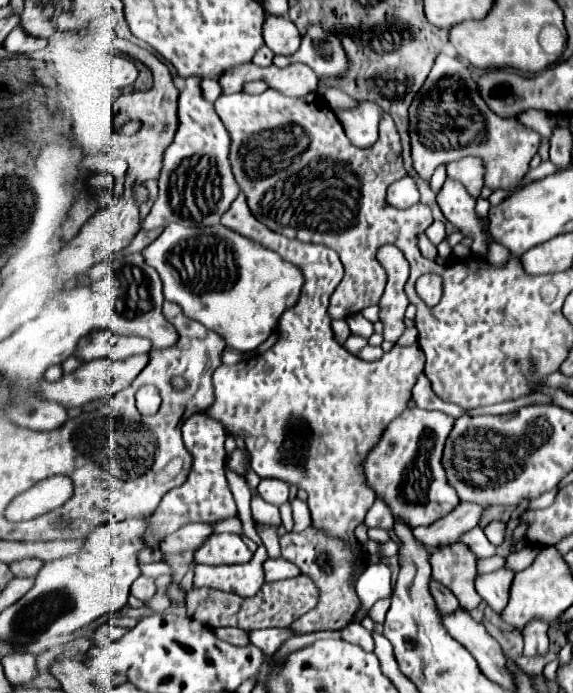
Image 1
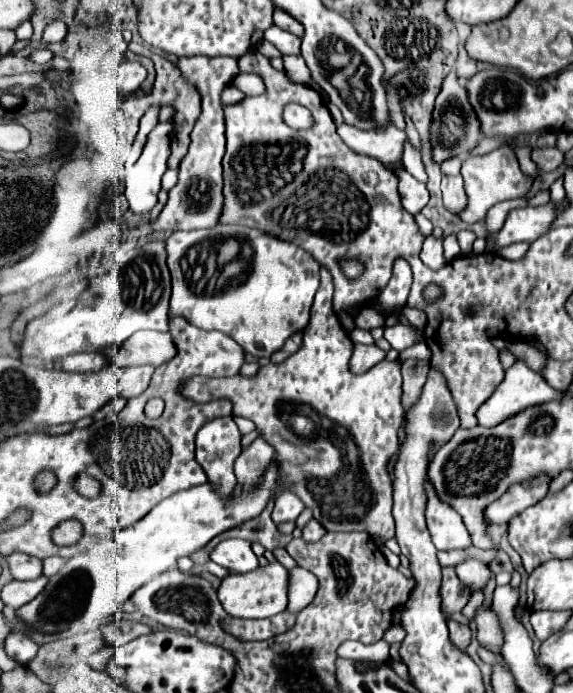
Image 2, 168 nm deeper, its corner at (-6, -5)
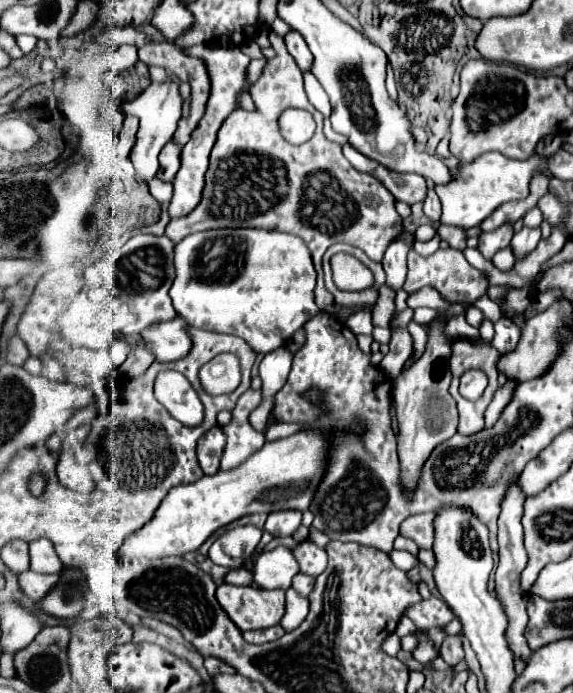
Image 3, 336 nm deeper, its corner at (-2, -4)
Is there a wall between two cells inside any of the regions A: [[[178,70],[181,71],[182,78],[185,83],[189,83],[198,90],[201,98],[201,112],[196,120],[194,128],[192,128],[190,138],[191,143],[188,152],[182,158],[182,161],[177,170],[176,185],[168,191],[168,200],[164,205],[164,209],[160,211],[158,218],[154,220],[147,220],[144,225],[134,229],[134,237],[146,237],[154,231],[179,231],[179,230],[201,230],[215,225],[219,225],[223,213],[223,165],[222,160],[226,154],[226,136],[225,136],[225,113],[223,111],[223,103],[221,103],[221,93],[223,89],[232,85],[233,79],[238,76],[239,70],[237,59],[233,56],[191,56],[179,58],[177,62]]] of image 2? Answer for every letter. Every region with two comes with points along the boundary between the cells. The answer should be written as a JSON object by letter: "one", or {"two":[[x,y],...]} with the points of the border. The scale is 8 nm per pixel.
{"A":"one"}

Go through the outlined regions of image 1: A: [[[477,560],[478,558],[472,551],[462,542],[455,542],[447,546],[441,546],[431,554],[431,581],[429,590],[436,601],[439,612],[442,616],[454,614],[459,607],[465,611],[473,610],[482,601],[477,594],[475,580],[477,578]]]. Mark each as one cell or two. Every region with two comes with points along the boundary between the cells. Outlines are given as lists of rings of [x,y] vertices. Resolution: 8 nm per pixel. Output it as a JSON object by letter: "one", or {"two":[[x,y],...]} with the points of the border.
{"A":{"two":[[431,579],[439,581],[452,594],[460,606]]}}

